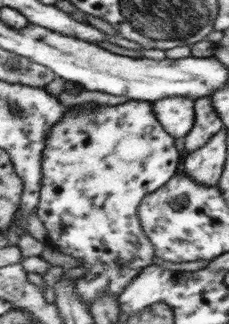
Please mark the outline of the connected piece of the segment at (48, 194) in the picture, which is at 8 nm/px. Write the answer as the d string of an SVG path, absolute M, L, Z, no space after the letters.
M129 99L128 101L107 106L96 104L96 108L91 110L82 110L75 115L72 110L63 117L63 120L56 124L51 129L51 134L46 140L45 150L42 152L42 180L40 188L39 203L37 204L36 214L43 228L47 230L48 243L47 246L65 254L72 259L74 265L81 266L87 269L85 277L78 278L74 281L76 293L82 298L82 301L87 305L102 297L103 293L109 293L112 297L117 298L121 291L132 282L137 274L143 272L147 266L153 266L153 258L155 257L155 249L153 243L145 236L145 231L141 227L141 219L139 219L139 206L149 194L159 190L161 186L165 186L169 179L177 172L181 171L179 166L179 150L175 147L175 137L171 136L156 119L153 112L152 104L149 101L136 101Z

